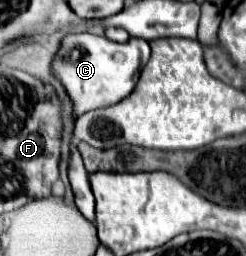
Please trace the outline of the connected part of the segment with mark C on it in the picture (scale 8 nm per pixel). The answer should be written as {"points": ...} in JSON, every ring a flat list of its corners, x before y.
{"points":[[68,33,52,61,52,75,62,83,72,101,72,117,122,101,132,93,140,75,140,47,144,47,144,65,150,57,150,45,144,39,130,37,126,43,116,43,92,33]]}

